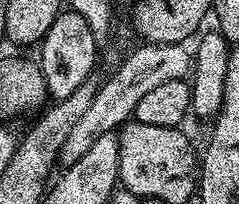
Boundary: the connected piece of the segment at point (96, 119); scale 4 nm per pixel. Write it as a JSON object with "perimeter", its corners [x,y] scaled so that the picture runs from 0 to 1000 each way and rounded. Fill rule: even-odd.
{"perimeter":[[[594,206],[506,314],[490,353],[444,407],[427,402],[406,431],[397,495],[347,554],[326,603],[297,627],[297,672],[264,691],[247,779],[259,804],[285,809],[331,789],[397,686],[435,662],[485,647],[561,578],[565,515],[628,436],[653,436],[720,387],[774,387],[799,348],[799,250],[787,225],[749,211],[615,211]]]}

